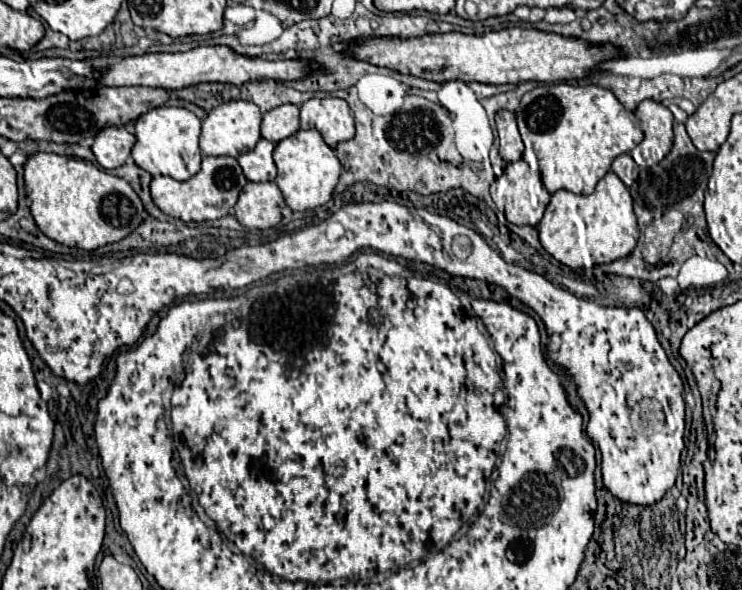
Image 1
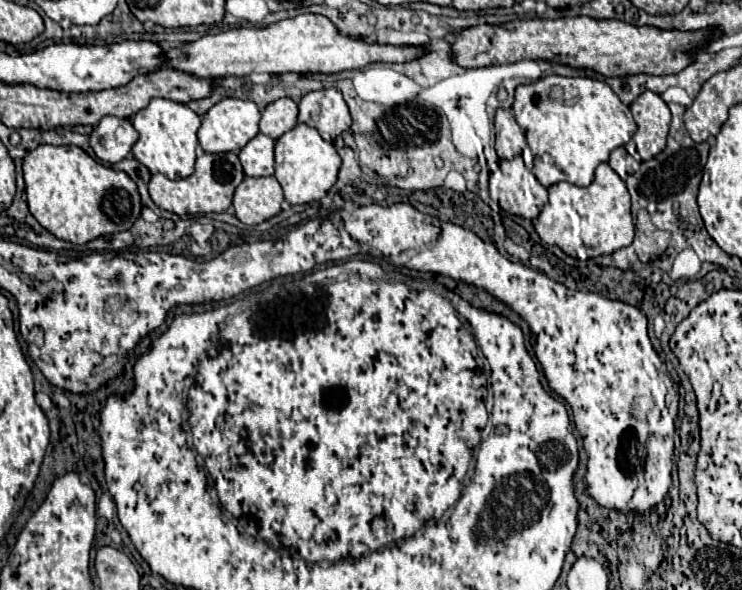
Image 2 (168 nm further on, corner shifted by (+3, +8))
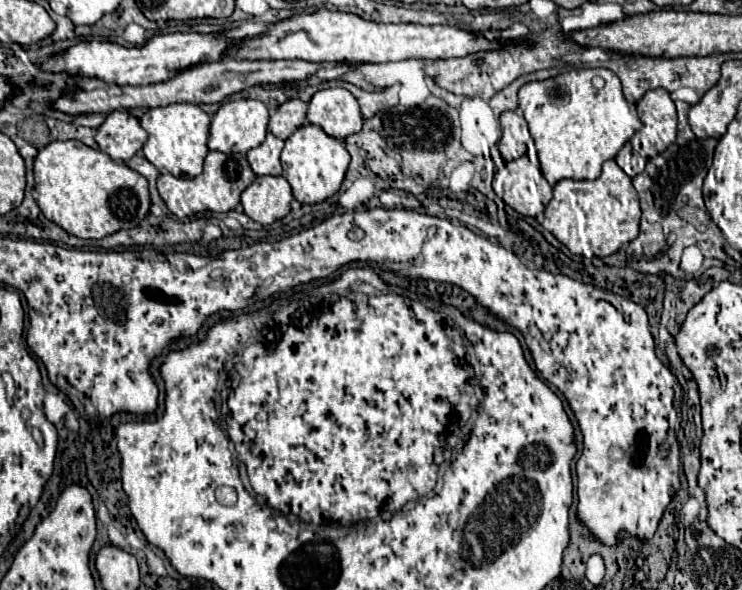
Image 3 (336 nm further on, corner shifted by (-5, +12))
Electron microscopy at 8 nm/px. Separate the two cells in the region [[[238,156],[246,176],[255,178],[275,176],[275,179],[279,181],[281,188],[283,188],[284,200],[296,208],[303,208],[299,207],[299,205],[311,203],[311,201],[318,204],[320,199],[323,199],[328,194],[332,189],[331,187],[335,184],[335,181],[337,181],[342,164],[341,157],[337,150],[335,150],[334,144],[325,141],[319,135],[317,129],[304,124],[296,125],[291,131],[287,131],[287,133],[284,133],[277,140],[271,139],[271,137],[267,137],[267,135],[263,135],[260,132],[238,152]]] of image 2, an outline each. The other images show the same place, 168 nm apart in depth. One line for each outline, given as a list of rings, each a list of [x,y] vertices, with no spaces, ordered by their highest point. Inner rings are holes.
[[[298,124],[293,127],[291,131],[284,133],[282,137],[276,140],[274,145],[274,161],[275,172],[274,176],[281,188],[283,188],[284,200],[288,201],[293,207],[299,207],[303,203],[311,203],[314,201],[318,204],[320,199],[323,199],[328,192],[332,189],[342,164],[341,157],[337,150],[335,150],[334,144],[325,141],[321,135],[319,135],[317,129],[309,127],[309,125]]]
[[[258,133],[238,152],[244,174],[248,177],[274,176],[274,145],[276,140]]]

